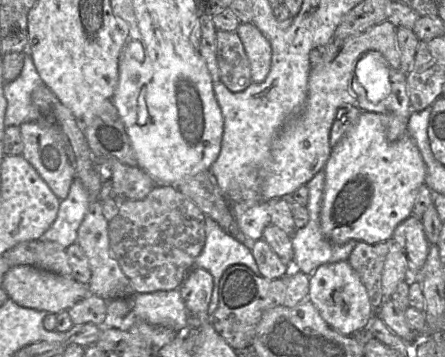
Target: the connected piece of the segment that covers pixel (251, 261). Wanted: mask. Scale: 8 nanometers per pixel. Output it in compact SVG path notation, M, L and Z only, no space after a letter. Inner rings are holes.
M209 216L205 217L205 224L205 244L194 265L206 269L213 276L213 291L207 310L211 316L218 307L219 283L228 267L242 264L249 267L255 275L261 274L249 245L235 239Z

